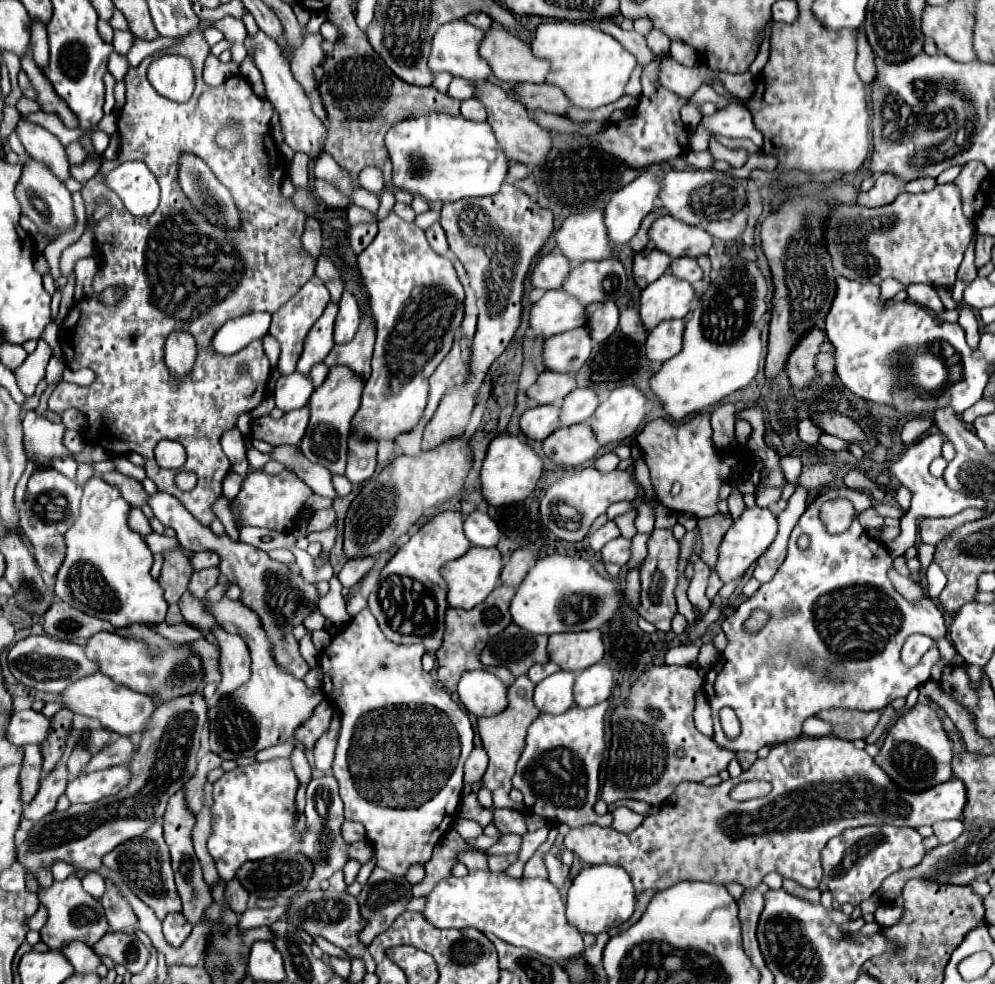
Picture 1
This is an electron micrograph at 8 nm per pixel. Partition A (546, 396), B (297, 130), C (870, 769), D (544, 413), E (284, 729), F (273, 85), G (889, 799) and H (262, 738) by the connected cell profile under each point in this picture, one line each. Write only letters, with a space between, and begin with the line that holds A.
A
B F
C G
D
E H

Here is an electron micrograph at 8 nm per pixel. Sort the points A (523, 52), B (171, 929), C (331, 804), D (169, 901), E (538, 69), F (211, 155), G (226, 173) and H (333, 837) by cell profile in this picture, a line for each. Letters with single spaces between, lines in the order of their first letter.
A E
B
C H
D
F G

